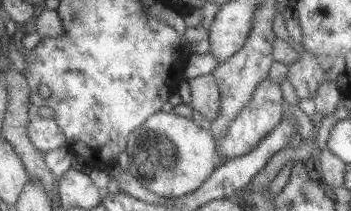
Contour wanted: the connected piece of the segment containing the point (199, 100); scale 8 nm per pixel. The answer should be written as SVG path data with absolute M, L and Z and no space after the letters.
M212 74L189 78L191 87L190 107L204 118L214 121L220 113L221 95L219 85Z

